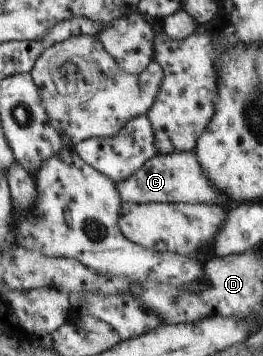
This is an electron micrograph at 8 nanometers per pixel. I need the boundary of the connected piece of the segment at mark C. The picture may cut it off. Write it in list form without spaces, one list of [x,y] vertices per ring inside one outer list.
[[[192,151],[170,152],[169,154],[156,154],[146,160],[134,174],[130,174],[126,180],[114,184],[116,192],[122,203],[149,204],[149,203],[204,203],[210,205],[225,205],[226,198],[218,188],[214,188],[202,168],[198,166]]]

